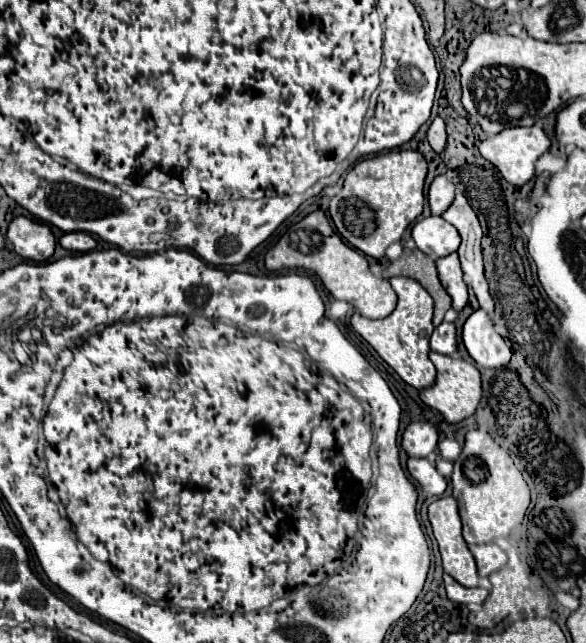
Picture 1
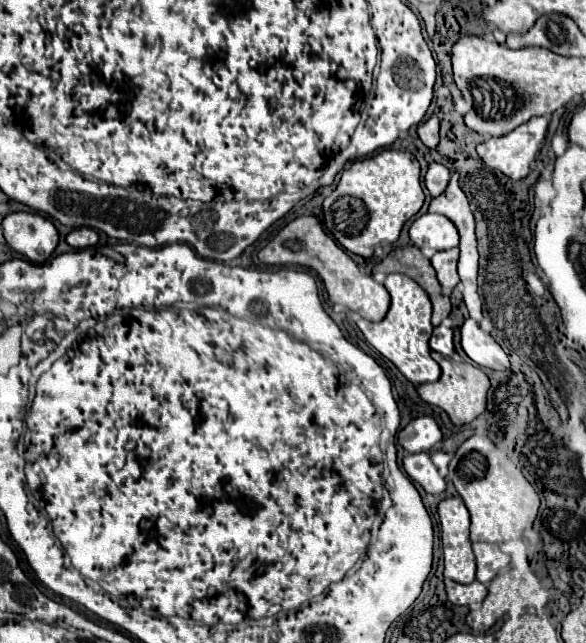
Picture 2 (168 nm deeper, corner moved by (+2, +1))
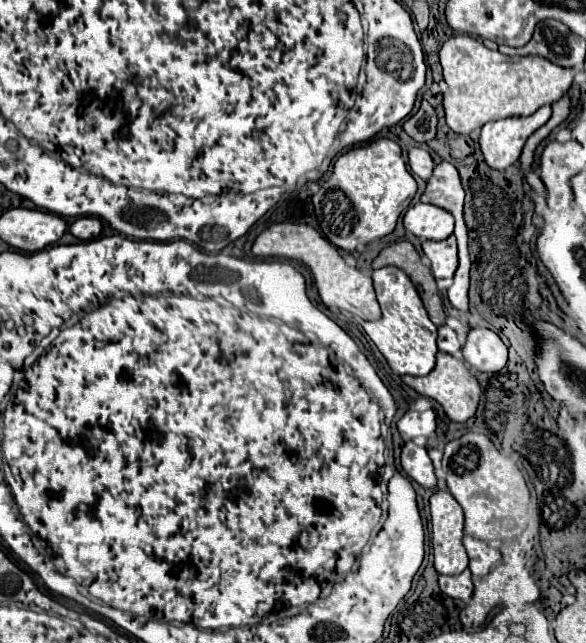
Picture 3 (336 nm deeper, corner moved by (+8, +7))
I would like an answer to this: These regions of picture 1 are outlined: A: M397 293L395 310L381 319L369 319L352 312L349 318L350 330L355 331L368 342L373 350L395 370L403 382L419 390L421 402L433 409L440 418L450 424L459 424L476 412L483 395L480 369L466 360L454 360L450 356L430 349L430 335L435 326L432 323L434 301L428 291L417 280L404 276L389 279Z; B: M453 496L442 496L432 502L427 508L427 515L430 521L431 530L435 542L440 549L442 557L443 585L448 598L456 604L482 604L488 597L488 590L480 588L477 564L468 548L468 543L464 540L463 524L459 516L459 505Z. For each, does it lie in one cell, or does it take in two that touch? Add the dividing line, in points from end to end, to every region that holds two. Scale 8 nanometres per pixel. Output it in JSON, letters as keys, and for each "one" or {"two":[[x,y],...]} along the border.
{"A":{"two":[[430,350],[428,357],[436,371],[435,379],[429,386],[419,390]]},"B":{"two":[[444,573],[448,573],[463,585],[479,585]]}}

